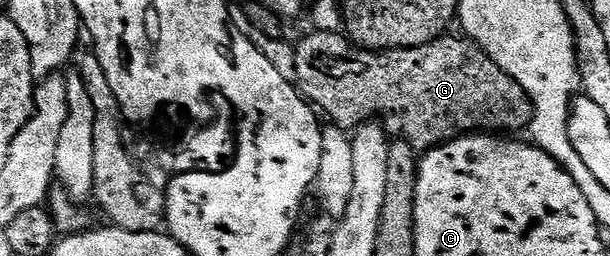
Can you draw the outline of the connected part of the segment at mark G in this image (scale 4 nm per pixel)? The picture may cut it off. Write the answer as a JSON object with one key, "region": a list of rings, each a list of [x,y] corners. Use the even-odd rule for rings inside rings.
{"region":[[[312,31],[310,35],[294,45],[297,70],[293,83],[300,96],[324,117],[327,115],[334,127],[354,130],[365,118],[378,118],[387,129],[388,137],[404,140],[416,150],[426,150],[446,140],[455,140],[461,134],[519,134],[530,125],[531,99],[517,81],[509,78],[509,74],[470,38],[444,34],[425,46],[373,52],[356,48],[339,32]]]}

